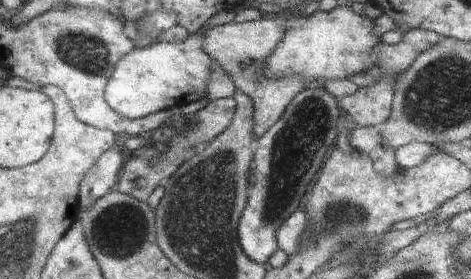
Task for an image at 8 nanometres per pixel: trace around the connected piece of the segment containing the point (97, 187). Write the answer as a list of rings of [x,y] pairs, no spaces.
[[[112,146],[100,156],[96,166],[84,176],[78,192],[80,209],[88,210],[99,198],[116,188],[116,175],[126,157],[119,146]]]

